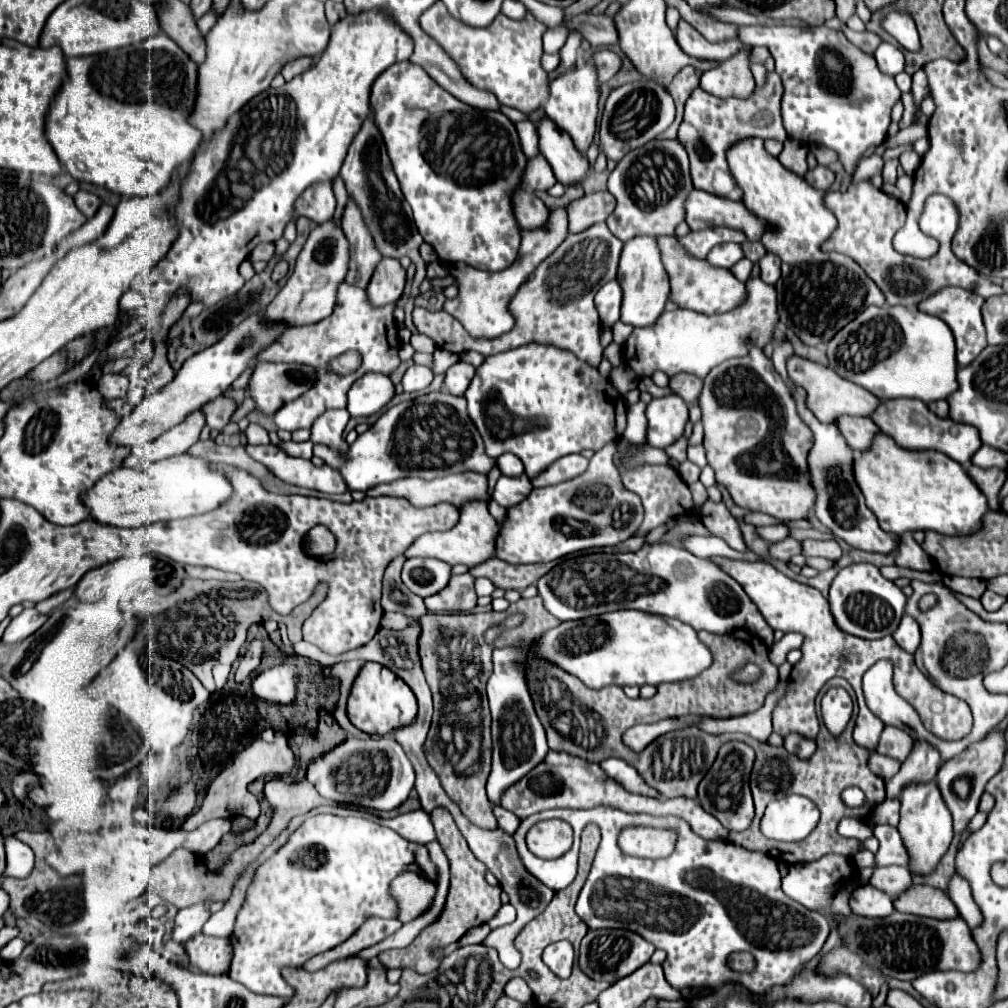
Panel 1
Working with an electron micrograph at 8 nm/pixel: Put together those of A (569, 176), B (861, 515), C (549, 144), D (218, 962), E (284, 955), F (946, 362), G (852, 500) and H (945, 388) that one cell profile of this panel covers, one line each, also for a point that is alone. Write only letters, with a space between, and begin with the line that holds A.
A C
B G
D
E
F H

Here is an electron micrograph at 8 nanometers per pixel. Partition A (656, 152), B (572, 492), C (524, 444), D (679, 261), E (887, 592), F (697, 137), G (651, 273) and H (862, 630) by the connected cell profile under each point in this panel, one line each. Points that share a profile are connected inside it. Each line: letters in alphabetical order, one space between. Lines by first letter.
A
B
C
D
E H
F
G

